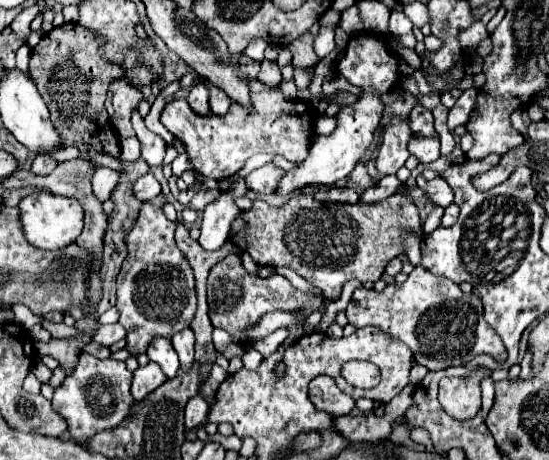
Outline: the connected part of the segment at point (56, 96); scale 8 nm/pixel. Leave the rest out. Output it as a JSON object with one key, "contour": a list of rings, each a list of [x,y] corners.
{"contour":[[[63,23],[49,31],[31,51],[29,69],[43,101],[49,107],[55,127],[63,133],[63,147],[77,145],[81,151],[79,157],[87,157],[95,167],[93,151],[121,161],[119,139],[113,133],[103,107],[109,85],[119,79],[119,69],[115,69],[115,65],[107,65],[99,57],[99,41],[95,41],[95,35],[87,33],[87,29],[81,29],[77,23]]]}

